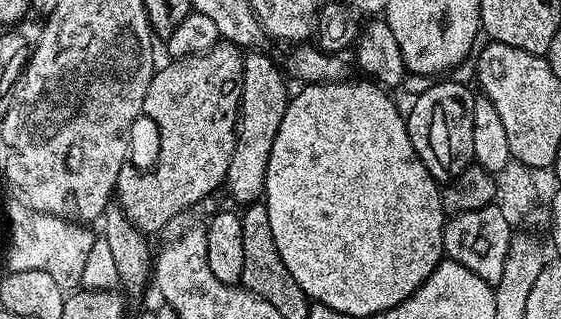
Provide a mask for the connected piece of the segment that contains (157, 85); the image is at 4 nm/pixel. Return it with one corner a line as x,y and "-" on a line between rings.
219,42
214,47
202,52
198,56
188,56
184,60
174,60
167,68
159,67
154,73
152,82
148,86
148,94
144,98
142,111
145,119
150,119
158,127
158,165
151,172
137,172
133,166
127,166
120,170
118,187
116,189
116,200
123,210
124,215
130,219
139,231
145,234
151,232
162,232
166,223
172,218
189,213
189,208
201,205
202,201
213,197
217,188
221,189
226,183
228,166
232,162
232,150
234,149
234,137
238,131
238,107
242,105
242,58
243,53
235,45

